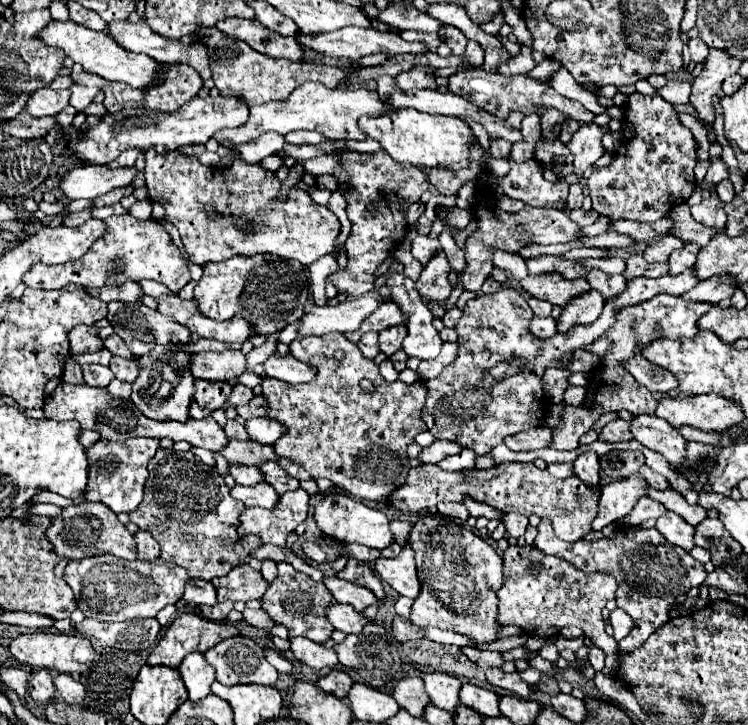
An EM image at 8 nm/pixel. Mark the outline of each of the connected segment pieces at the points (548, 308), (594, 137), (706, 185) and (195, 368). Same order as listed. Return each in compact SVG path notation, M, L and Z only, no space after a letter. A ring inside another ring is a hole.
M530 298L530 300L528 300L528 304L530 304L530 308L534 310L534 314L536 314L536 316L546 318L546 316L550 316L550 312L552 312L552 304L550 304L550 302L546 302L546 300Z
M582 124L580 130L574 134L574 138L568 142L568 150L574 156L574 170L570 176L564 178L566 184L578 184L582 180L582 174L588 166L592 166L604 152L602 152L602 132L596 124Z
M722 158L718 160L710 160L710 168L708 168L708 174L706 178L698 184L700 190L712 190L720 180L728 178L728 172L726 172L726 164Z
M240 350L194 352L190 354L190 358L190 372L194 372L194 378L226 382L234 376L244 374L246 370L246 356Z

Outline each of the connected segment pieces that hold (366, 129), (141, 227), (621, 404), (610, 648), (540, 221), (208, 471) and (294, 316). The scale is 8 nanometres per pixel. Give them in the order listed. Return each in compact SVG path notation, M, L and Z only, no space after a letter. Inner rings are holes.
M412 108L386 112L382 116L362 116L358 120L360 130L378 140L386 154L396 162L408 162L418 168L468 168L468 146L474 140L470 126L456 116L432 116Z
M124 214L124 216L110 216L104 220L104 224L106 224L106 236L98 238L82 258L56 266L36 264L24 274L24 284L30 288L44 288L44 290L56 290L70 282L80 284L84 288L100 288L110 284L124 284L128 280L140 282L148 278L164 284L172 294L178 294L190 282L188 266L182 262L180 250L174 246L170 234L164 230L160 222L138 220Z
M658 294L652 300L646 300L642 304L620 308L614 326L610 326L600 336L600 340L594 340L594 344L590 344L590 348L584 348L586 352L600 356L602 362L592 372L592 378L586 386L584 404L580 404L580 406L566 404L564 406L564 410L560 414L560 424L552 430L554 440L552 440L550 448L576 450L580 446L580 436L586 434L592 428L592 424L600 418L600 414L606 414L606 412L628 410L636 416L654 414L654 408L658 402L654 400L652 392L644 386L638 386L638 382L628 374L628 370L622 368L622 362L628 360L630 356L634 356L634 350L644 350L644 346L650 344L650 340L656 340L662 336L692 338L698 332L698 328L696 328L698 318L702 314L706 314L708 310L710 310L710 304L684 302L682 298L678 300L678 296L670 296L670 294Z
M510 546L504 552L504 584L498 590L500 610L498 622L502 626L516 624L528 634L552 638L564 626L578 626L592 642L606 654L618 652L616 642L606 634L602 610L608 600L616 598L616 580L604 572L582 572L568 562L548 556L534 546Z
M484 188L476 194L476 204L472 206L472 216L478 220L478 228L468 236L464 246L464 260L466 268L462 272L462 284L464 290L480 292L480 286L490 276L494 264L492 264L492 250L504 250L504 252L518 252L526 244L566 244L572 240L578 240L578 224L574 224L566 212L554 210L554 208L532 208L524 206L516 214L502 212L496 206L496 196Z
M160 448L148 464L144 500L134 512L130 512L130 520L140 530L146 530L154 536L154 540L162 548L162 554L160 554L162 560L174 562L174 564L186 568L190 578L212 580L214 576L226 576L238 560L246 558L254 548L262 546L260 540L256 540L256 536L238 540L236 528L238 528L238 516L242 510L244 510L244 504L240 504L238 500L234 500L230 496L230 488L226 486L224 478L214 468L206 466L192 452L176 452L170 448Z
M234 256L226 262L206 262L204 276L194 288L198 310L212 320L230 320L242 316L254 324L254 332L272 336L304 316L308 302L306 266L294 262L270 262L270 256Z

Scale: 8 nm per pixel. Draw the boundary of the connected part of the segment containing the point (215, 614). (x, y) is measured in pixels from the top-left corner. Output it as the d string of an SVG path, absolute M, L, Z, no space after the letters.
M220 602L220 604L216 604L216 606L202 606L200 610L202 610L202 616L204 618L208 618L208 620L212 620L212 622L224 622L226 620L226 616L228 616L228 612L232 610L232 602Z

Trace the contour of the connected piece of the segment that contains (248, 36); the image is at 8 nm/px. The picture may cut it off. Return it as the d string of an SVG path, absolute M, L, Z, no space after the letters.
M230 18L222 20L216 24L218 30L222 30L228 36L234 36L238 40L244 40L248 46L254 50L262 52L264 56L270 58L286 58L294 62L302 62L302 48L294 38L280 36L266 26L262 26L258 20L240 20L240 18Z

